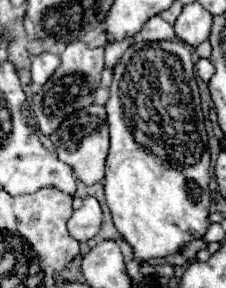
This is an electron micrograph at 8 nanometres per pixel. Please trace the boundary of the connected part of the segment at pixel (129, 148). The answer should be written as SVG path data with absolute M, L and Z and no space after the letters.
M138 38L114 68L110 98L106 102L110 152L106 160L104 190L114 226L130 244L134 260L140 266L148 264L152 258L182 252L186 244L202 238L210 226L210 150L192 66L192 52L182 40L146 42Z

